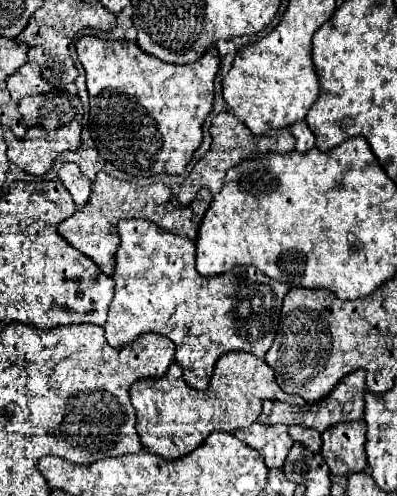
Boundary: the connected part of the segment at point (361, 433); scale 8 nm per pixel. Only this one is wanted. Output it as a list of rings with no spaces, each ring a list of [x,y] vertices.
[[[363,420],[341,422],[321,434],[321,456],[327,462],[331,474],[349,476],[367,470],[365,434],[367,426]]]

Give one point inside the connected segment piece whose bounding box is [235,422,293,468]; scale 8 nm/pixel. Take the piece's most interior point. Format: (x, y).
(273, 443)

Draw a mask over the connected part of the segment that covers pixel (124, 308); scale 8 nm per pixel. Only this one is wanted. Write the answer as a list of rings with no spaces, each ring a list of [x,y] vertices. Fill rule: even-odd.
[[[121,220],[119,226],[121,246],[115,254],[115,296],[109,306],[109,318],[105,324],[105,338],[113,348],[123,348],[135,342],[137,336],[155,332],[167,336],[175,342],[177,348],[177,362],[183,366],[183,378],[191,388],[207,390],[209,378],[213,374],[213,366],[221,354],[231,350],[251,352],[259,358],[271,348],[271,342],[277,332],[277,320],[281,312],[281,304],[289,286],[277,282],[255,266],[235,266],[231,272],[215,278],[201,280],[199,286],[199,272],[195,270],[195,244],[189,238],[175,236],[153,222],[147,220]]]

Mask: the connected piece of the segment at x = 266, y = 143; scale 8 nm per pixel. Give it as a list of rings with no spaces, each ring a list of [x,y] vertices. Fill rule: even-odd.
[[[221,112],[219,116],[213,118],[213,126],[211,126],[211,136],[213,136],[213,142],[211,142],[211,148],[209,152],[205,154],[203,160],[199,160],[195,164],[195,168],[191,170],[191,174],[183,180],[181,184],[181,190],[179,190],[179,204],[181,206],[189,206],[191,200],[195,200],[197,192],[201,188],[207,188],[211,190],[211,194],[217,194],[223,186],[223,178],[225,178],[225,172],[233,166],[237,166],[239,162],[255,156],[255,154],[267,154],[267,152],[275,152],[275,154],[289,154],[295,150],[295,138],[291,134],[289,128],[283,128],[283,130],[269,130],[267,134],[263,136],[255,136],[237,116],[233,116],[231,112]]]

